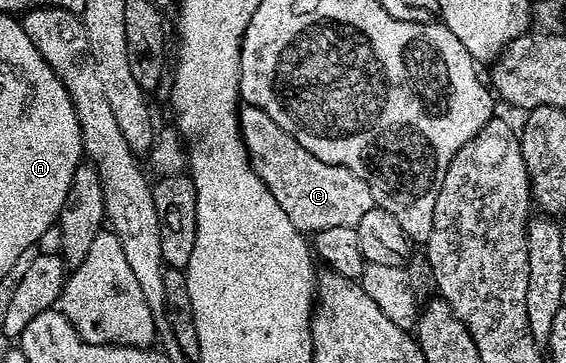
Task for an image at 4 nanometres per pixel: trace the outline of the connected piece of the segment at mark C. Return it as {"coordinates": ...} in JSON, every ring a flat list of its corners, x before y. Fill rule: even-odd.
{"coordinates":[[250,106,240,107,239,128,243,131,247,157,251,160,253,170,259,175,261,182,265,182,269,194,277,198,277,206,281,206,281,210,289,214,289,222,293,222,293,226,297,226,300,232,314,234,321,230,330,230,332,226,354,228,357,222,361,222,364,214,376,207,373,194,364,180,341,166,333,166,329,162,321,162,321,158,313,158,313,154,309,154,309,150,305,150,301,142,281,130,281,126,277,126,277,122,273,122,273,118,265,114,265,110]]}

